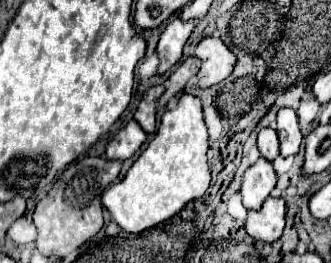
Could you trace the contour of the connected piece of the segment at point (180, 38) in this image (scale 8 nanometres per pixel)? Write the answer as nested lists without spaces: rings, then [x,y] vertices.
[[[173,18],[167,22],[161,40],[157,44],[157,54],[159,54],[159,74],[165,74],[171,66],[175,66],[181,58],[183,46],[189,38],[189,34],[193,32],[195,22],[183,22],[179,18]]]

